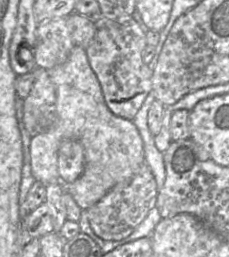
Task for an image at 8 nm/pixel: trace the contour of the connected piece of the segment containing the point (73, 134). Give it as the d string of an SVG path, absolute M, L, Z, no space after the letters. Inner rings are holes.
M73 45L67 60L47 70L56 91L56 120L45 132L31 138L31 170L34 178L43 184L59 184L70 193L82 210L88 210L98 203L114 186L130 180L145 162L143 140L131 120L113 114L106 105L100 83L92 70L86 49ZM67 140L79 141L85 150L85 168L73 183L63 184L58 172L58 151Z

